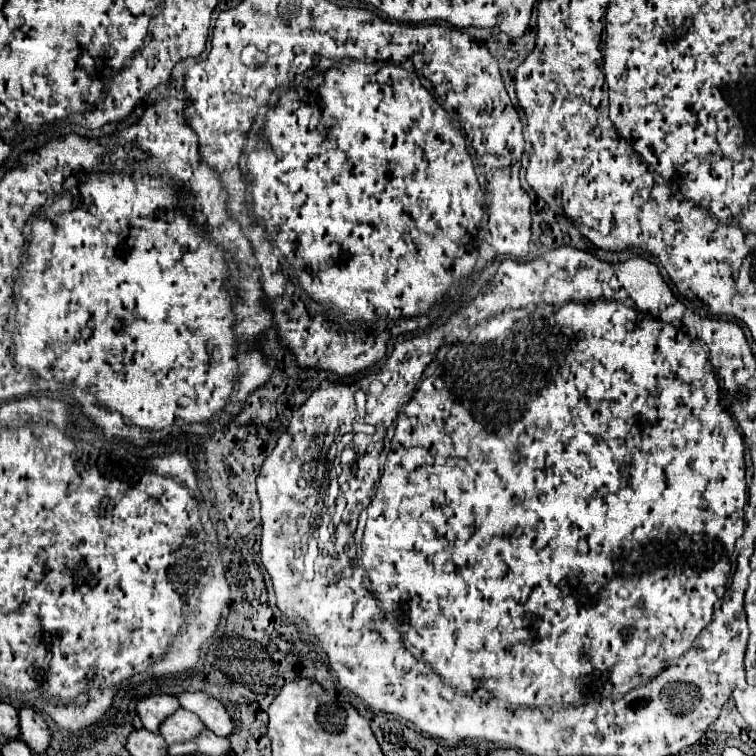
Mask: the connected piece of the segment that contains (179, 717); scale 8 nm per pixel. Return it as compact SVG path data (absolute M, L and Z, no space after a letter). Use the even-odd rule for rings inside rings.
M180 708L160 724L160 734L166 740L166 744L176 744L176 742L198 736L198 732L202 728L204 728L204 724L202 724L202 720L198 720L198 716Z

